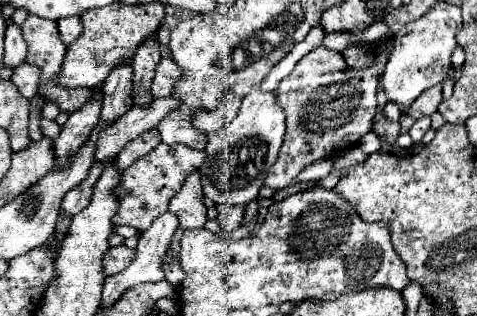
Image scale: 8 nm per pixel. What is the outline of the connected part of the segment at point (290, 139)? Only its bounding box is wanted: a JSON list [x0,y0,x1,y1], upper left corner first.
[264,47,386,189]

